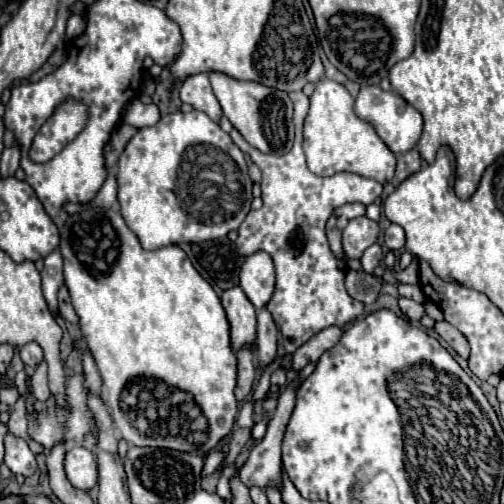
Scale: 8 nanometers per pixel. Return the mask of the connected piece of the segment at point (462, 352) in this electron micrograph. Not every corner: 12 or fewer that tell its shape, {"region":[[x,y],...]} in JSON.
{"region":[[438,321],[436,331],[462,359],[470,353],[468,341],[456,327]]}

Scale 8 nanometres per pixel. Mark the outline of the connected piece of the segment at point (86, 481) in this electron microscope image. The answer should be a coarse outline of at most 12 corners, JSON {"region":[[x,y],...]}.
{"region":[[86,447],[66,451],[68,481],[88,491],[98,481],[96,457]]}

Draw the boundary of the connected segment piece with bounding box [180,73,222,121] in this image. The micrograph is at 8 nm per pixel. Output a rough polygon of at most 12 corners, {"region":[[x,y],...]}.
{"region":[[206,73],[186,77],[182,103],[204,111],[212,121],[222,115]]}

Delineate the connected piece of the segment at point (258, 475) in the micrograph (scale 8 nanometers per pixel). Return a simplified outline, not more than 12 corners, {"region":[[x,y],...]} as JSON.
{"region":[[300,381],[278,397],[266,437],[240,471],[246,487],[282,487],[280,445]]}

